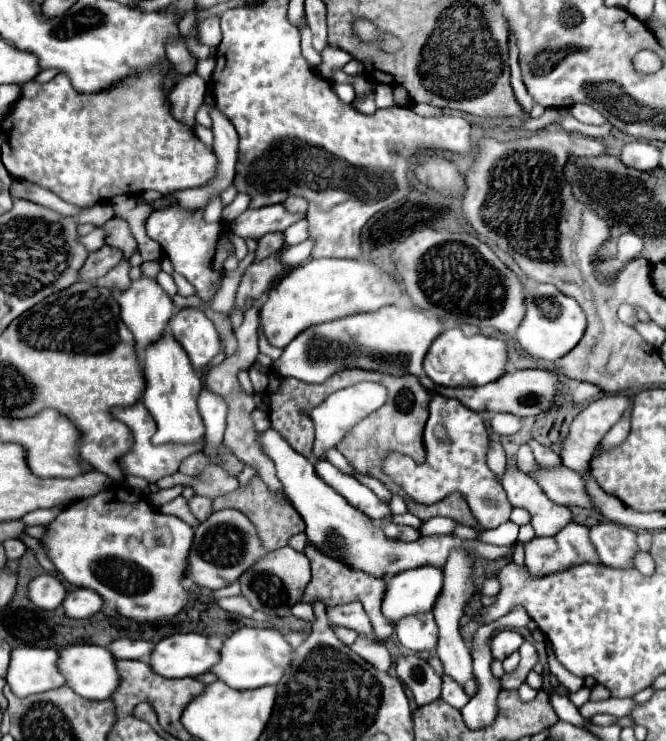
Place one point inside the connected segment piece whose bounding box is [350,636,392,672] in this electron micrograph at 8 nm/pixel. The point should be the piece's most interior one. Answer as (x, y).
(371, 650)

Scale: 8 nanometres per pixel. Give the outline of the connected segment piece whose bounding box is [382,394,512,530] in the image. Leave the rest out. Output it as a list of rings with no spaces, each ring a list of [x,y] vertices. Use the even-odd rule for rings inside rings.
[[[432,394],[428,432],[424,432],[424,446],[428,450],[426,462],[416,466],[410,456],[390,452],[382,460],[382,470],[404,490],[406,496],[410,496],[418,504],[436,504],[448,494],[460,492],[482,528],[498,528],[500,524],[510,520],[512,504],[508,502],[506,492],[496,480],[494,472],[486,466],[488,442],[489,436],[486,435],[482,414],[466,410],[454,398]]]

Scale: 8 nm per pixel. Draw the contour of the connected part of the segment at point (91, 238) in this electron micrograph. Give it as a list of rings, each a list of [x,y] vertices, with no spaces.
[[[96,228],[96,230],[90,232],[88,236],[82,236],[80,242],[82,242],[90,252],[94,252],[94,250],[98,250],[98,248],[102,248],[102,246],[106,244],[106,232],[100,230],[100,228]]]

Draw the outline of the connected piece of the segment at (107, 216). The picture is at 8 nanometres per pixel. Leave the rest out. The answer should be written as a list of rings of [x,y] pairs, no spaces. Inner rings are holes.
[[[99,203],[91,208],[83,210],[78,217],[79,223],[92,223],[95,226],[102,226],[115,216],[110,204]]]

